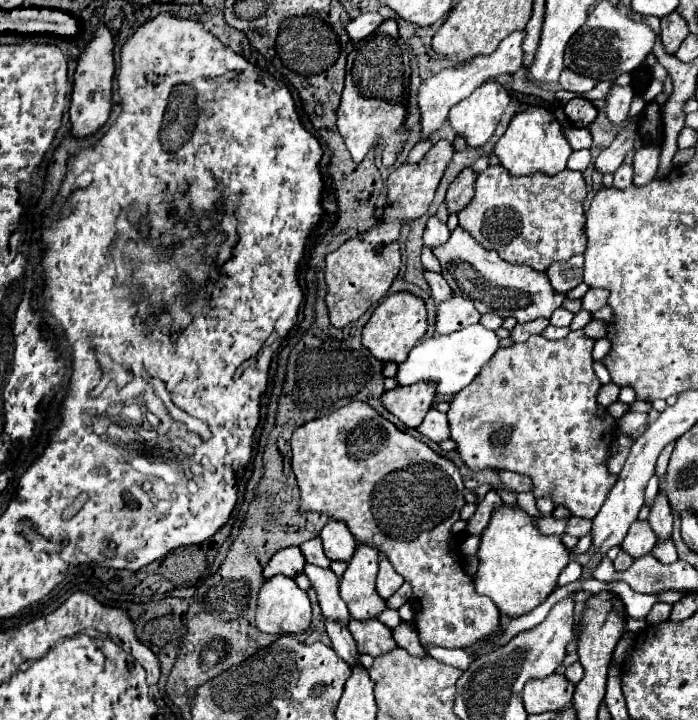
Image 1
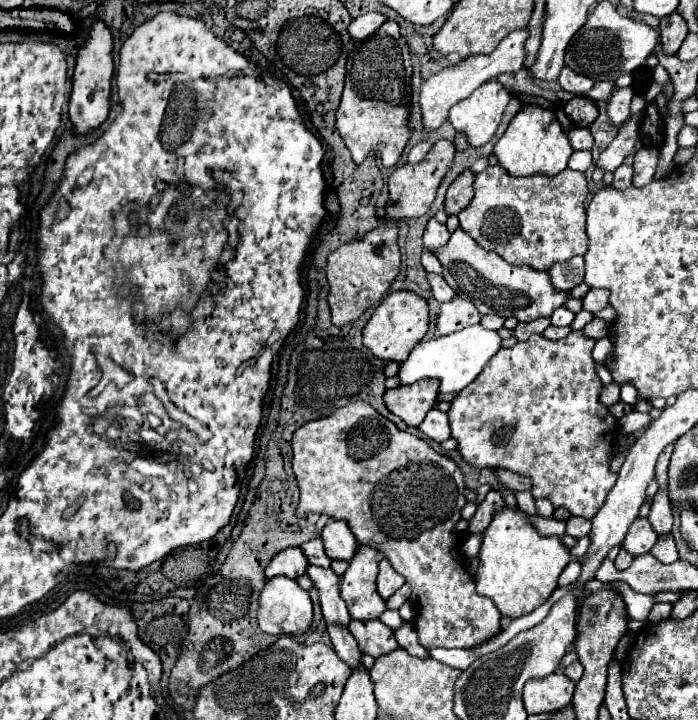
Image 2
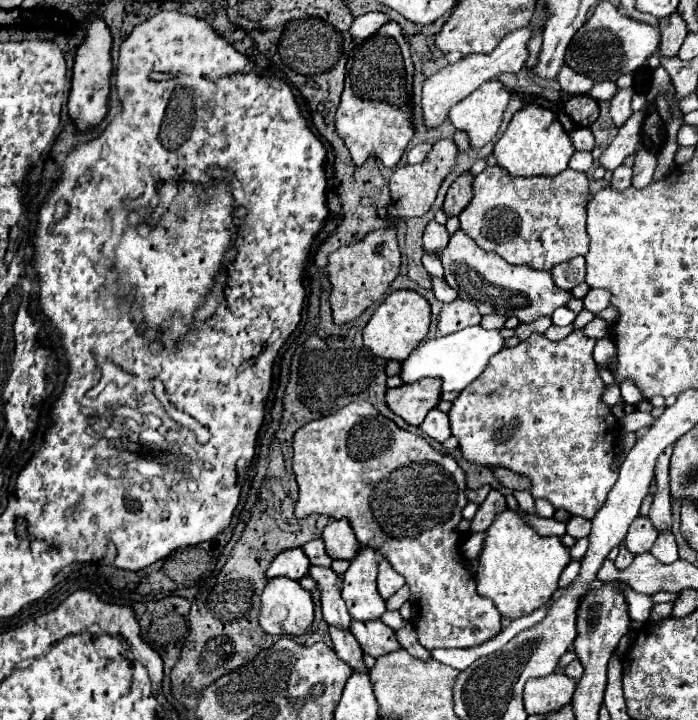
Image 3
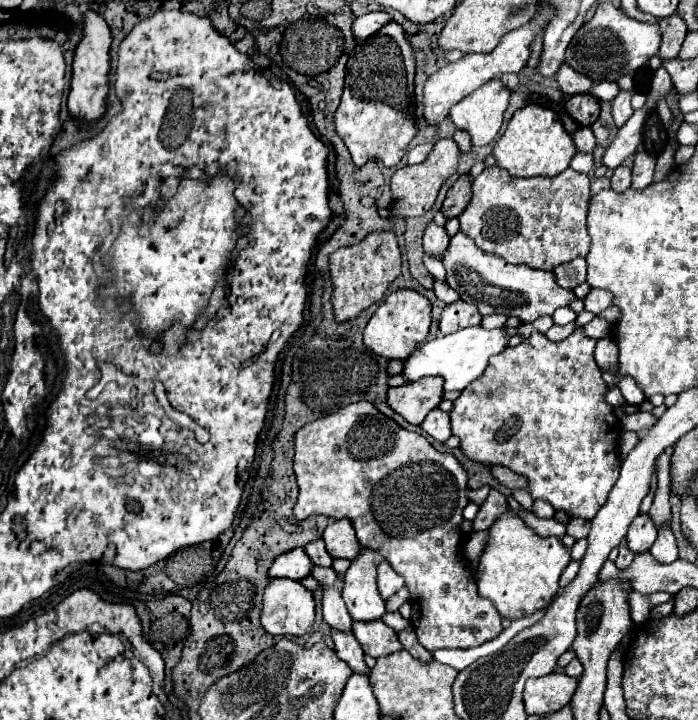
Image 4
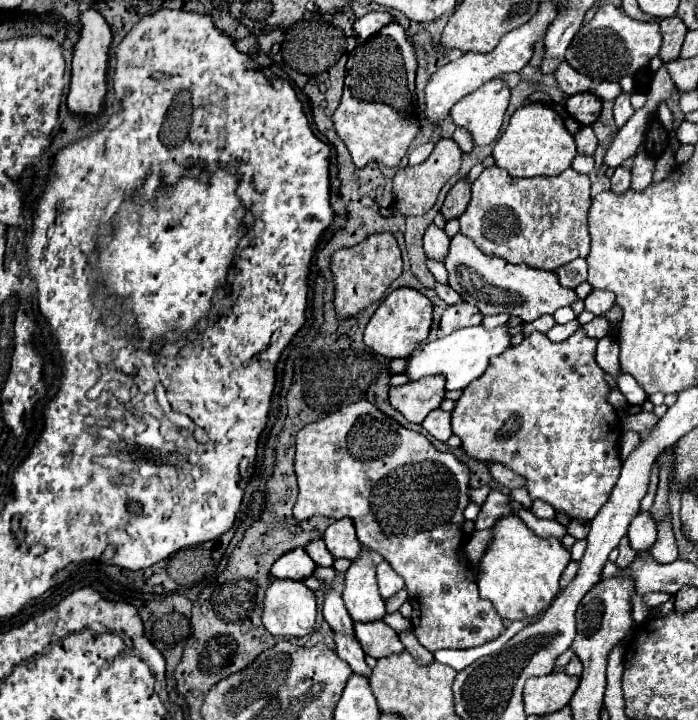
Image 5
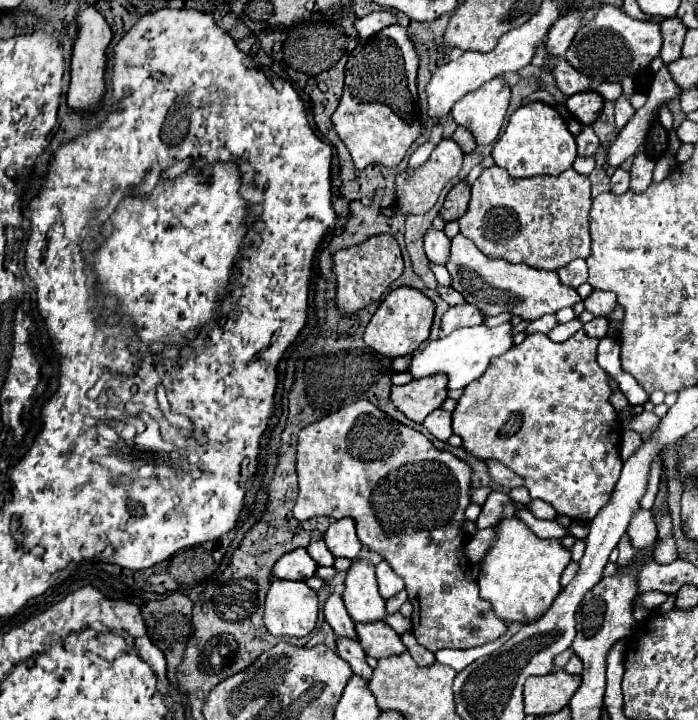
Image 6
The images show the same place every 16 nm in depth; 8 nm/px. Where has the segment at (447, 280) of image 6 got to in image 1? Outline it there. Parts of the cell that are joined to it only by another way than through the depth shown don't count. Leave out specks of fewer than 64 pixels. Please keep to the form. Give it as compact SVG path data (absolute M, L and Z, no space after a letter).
M423 247L421 253L421 263L423 267L429 271L433 271L436 273L442 272L442 268L438 260L435 256L433 256L432 251L429 248Z

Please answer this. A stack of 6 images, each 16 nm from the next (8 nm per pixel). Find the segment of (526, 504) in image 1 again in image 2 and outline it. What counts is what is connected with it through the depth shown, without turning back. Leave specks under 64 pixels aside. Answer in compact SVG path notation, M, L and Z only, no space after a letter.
M516 492L514 496L516 496L518 506L520 506L520 510L522 510L522 512L526 512L526 514L536 514L534 498L532 498L532 494L530 494L530 492Z

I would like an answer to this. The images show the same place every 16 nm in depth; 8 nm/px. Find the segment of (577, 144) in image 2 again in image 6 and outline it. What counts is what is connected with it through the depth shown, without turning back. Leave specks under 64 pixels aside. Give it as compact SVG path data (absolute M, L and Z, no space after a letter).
M584 126L584 130L576 136L576 144L578 144L578 156L584 156L584 158L592 158L600 146L592 126Z

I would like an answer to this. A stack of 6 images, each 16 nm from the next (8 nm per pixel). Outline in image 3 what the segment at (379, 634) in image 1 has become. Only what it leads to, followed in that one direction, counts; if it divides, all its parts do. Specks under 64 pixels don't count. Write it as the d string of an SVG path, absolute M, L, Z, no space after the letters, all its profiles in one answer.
M382 620L352 622L350 632L358 640L362 652L370 654L372 658L380 658L380 656L386 656L402 648L400 642L396 640L396 632L388 628Z

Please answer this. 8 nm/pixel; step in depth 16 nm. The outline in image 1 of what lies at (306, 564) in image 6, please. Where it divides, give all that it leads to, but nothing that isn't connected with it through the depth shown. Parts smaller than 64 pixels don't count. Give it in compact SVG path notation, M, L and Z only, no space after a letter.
M292 546L292 548L284 548L280 552L276 552L276 556L272 556L272 560L268 562L268 568L264 568L264 576L272 578L276 574L284 574L288 578L296 578L298 574L304 572L306 560L304 554L300 552L300 548Z

